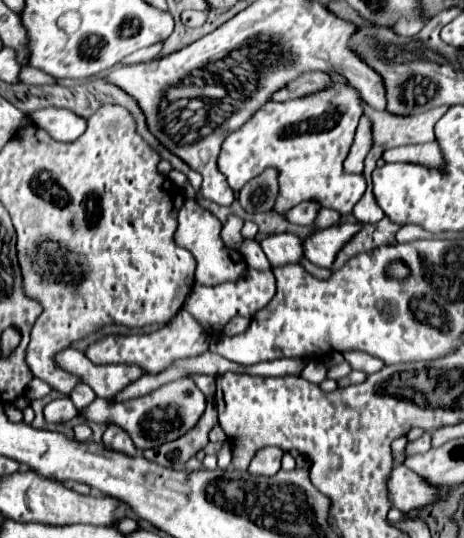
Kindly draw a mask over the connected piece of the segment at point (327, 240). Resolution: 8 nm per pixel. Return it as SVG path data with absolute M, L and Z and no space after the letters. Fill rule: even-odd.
M346 222L340 226L318 230L316 234L304 240L304 256L316 266L330 268L342 246L350 242L360 230L362 226L356 222Z

